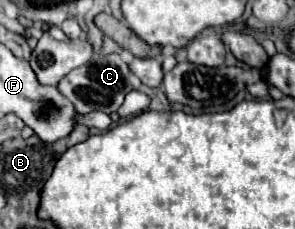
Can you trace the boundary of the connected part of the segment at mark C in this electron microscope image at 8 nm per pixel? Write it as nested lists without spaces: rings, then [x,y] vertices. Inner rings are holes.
[[[118,53],[96,55],[90,63],[74,69],[58,83],[58,89],[62,91],[62,95],[66,95],[76,105],[78,115],[84,115],[90,111],[114,113],[124,103],[124,97],[130,91],[138,91],[140,87],[142,87],[140,79],[136,79],[136,75],[132,75],[130,65]]]

